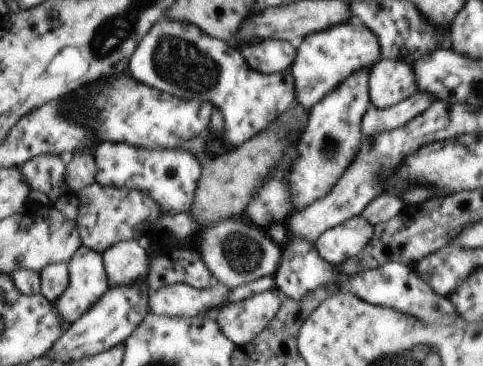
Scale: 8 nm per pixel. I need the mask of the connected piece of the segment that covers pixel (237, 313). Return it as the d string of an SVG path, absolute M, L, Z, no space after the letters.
M275 287L221 306L214 320L234 344L248 344L274 318L282 302Z

